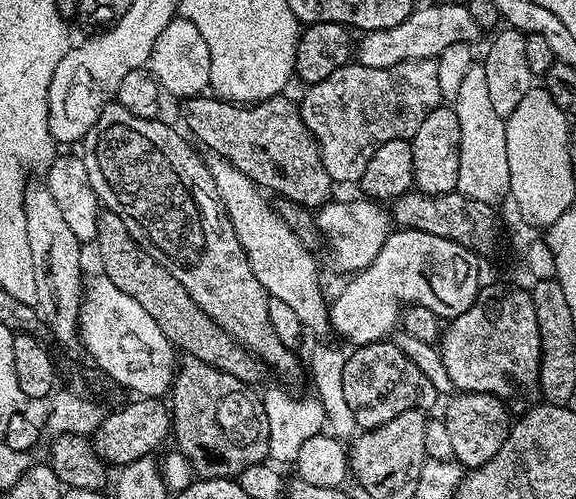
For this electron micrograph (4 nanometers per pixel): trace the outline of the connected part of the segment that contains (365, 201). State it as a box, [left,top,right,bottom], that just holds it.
[316,197,392,273]

